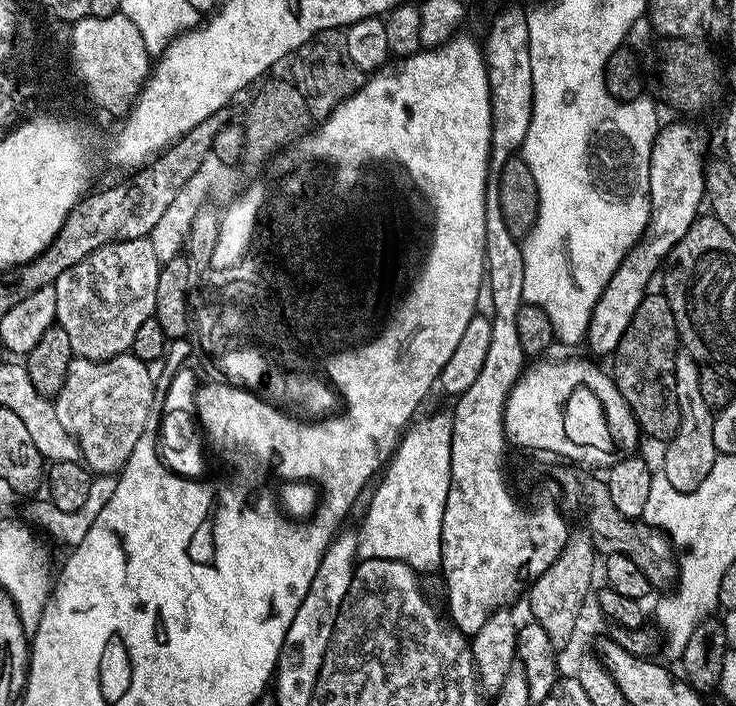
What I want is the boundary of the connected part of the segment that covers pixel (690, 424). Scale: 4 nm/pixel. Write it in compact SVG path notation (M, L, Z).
M680 354L676 357L676 397L680 407L680 425L675 436L667 441L662 473L678 491L690 492L710 473L718 455L714 442L713 409L706 406L700 385L701 365L693 356Z

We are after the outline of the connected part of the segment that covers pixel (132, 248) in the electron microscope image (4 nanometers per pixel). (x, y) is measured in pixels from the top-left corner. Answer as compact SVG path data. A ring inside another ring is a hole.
M134 238L118 240L115 244L106 244L94 250L82 262L70 266L56 279L56 324L70 337L70 346L77 357L85 360L108 360L111 356L123 356L134 342L134 334L142 322L153 319L156 315L156 295L158 278L162 263L154 252L151 239Z

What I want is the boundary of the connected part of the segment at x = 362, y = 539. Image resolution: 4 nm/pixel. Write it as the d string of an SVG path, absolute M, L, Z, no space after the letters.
M436 412L429 420L417 419L400 437L396 451L379 477L380 485L370 494L364 521L358 527L357 557L360 560L397 560L409 564L417 573L436 572L442 558L442 514L450 486L452 412Z

